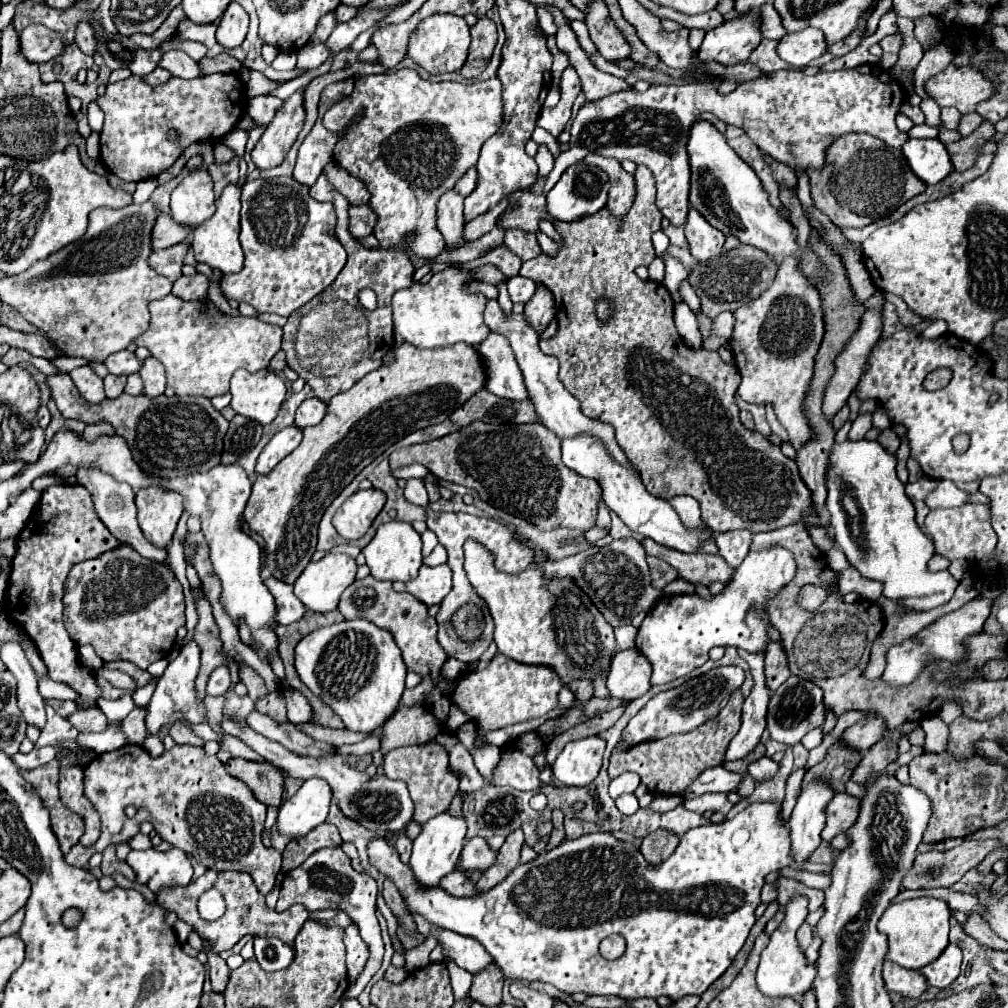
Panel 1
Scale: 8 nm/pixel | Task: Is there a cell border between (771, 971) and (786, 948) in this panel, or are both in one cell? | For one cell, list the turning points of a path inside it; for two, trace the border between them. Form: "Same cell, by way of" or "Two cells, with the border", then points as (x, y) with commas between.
Same cell, by way of (776, 960)

